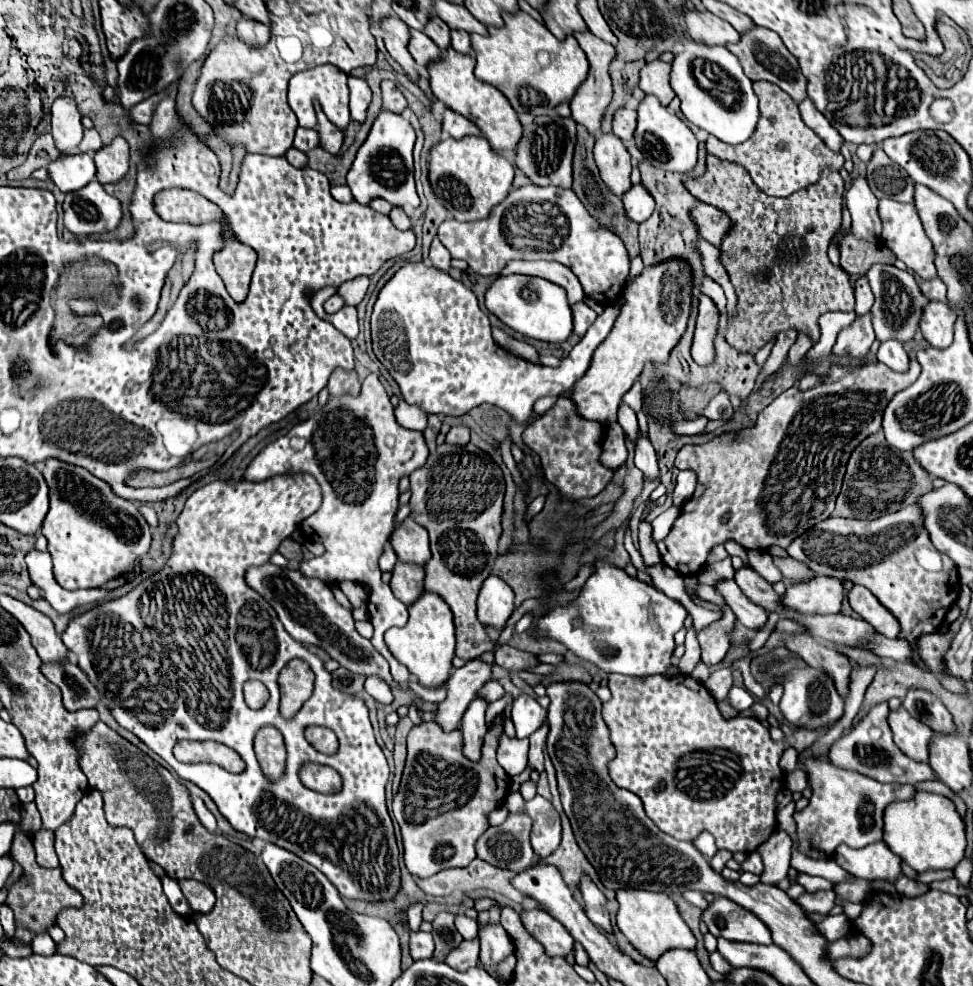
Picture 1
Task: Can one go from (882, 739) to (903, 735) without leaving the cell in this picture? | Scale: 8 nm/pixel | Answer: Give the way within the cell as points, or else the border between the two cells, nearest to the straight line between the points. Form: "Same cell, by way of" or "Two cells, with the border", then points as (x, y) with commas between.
Two cells, with the border (891, 710), (888, 715), (888, 722), (894, 743), (905, 753), (905, 756), (911, 757), (914, 761), (928, 763)

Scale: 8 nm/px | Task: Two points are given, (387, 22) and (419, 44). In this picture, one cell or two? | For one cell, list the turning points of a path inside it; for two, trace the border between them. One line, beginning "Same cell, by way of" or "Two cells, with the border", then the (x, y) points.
Two cells, with the border (410, 30), (410, 40), (408, 41), (408, 49), (409, 52), (412, 54), (412, 57), (414, 58), (416, 64)

